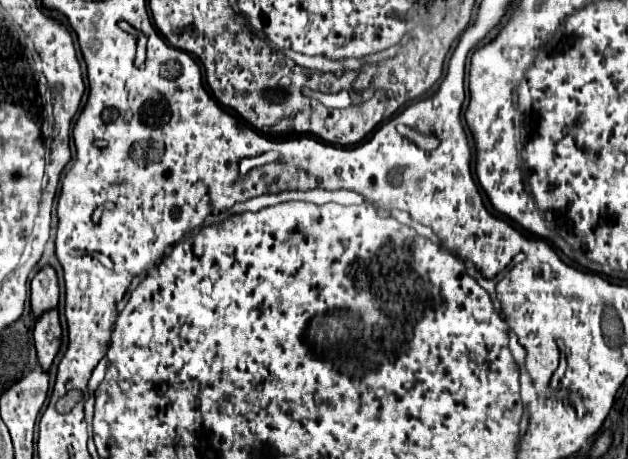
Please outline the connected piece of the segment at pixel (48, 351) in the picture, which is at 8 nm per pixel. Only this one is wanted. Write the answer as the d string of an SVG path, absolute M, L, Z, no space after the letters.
M48 309L44 311L34 329L34 343L38 351L38 363L48 371L52 365L58 349L60 349L60 337L62 337L62 327L58 319L58 309Z

